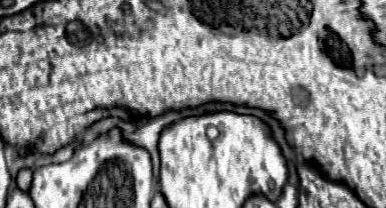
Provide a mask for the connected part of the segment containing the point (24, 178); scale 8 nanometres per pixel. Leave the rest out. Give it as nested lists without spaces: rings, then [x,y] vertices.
[[[26,168],[18,173],[16,183],[20,190],[28,192],[32,182],[32,175],[33,175],[32,169],[33,168]]]

